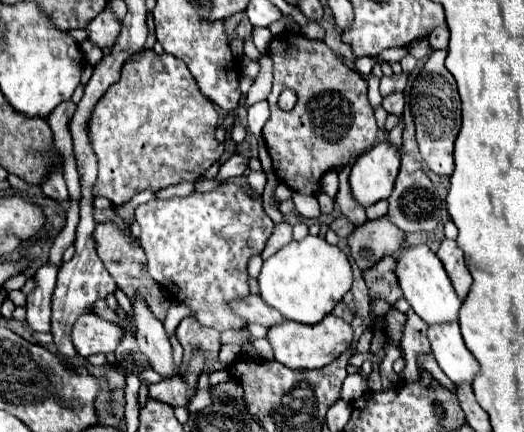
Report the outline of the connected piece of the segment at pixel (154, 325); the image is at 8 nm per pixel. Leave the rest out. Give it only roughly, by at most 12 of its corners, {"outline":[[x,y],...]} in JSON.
{"outline":[[139,295],[135,339],[159,375],[177,373],[163,323]]}

